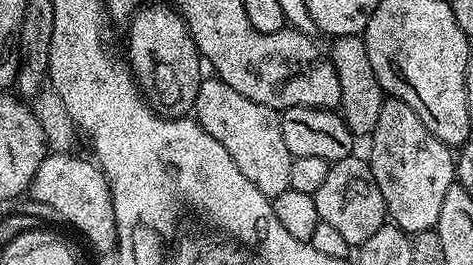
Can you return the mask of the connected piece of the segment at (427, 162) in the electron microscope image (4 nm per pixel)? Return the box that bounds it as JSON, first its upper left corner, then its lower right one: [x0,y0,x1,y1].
[367,96,455,234]

